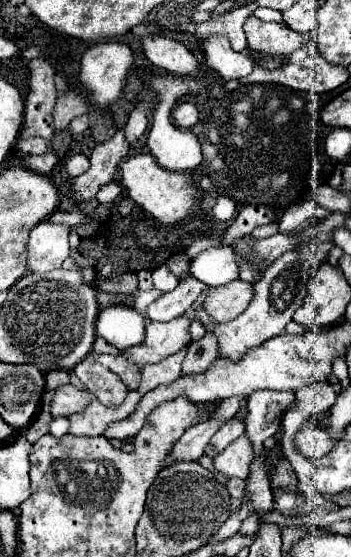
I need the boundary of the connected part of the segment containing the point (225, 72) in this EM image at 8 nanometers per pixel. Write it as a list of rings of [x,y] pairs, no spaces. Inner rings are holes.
[[[225,37],[203,39],[203,53],[207,57],[205,67],[209,73],[219,75],[225,81],[247,77],[255,67],[255,61],[245,53],[235,53]]]

